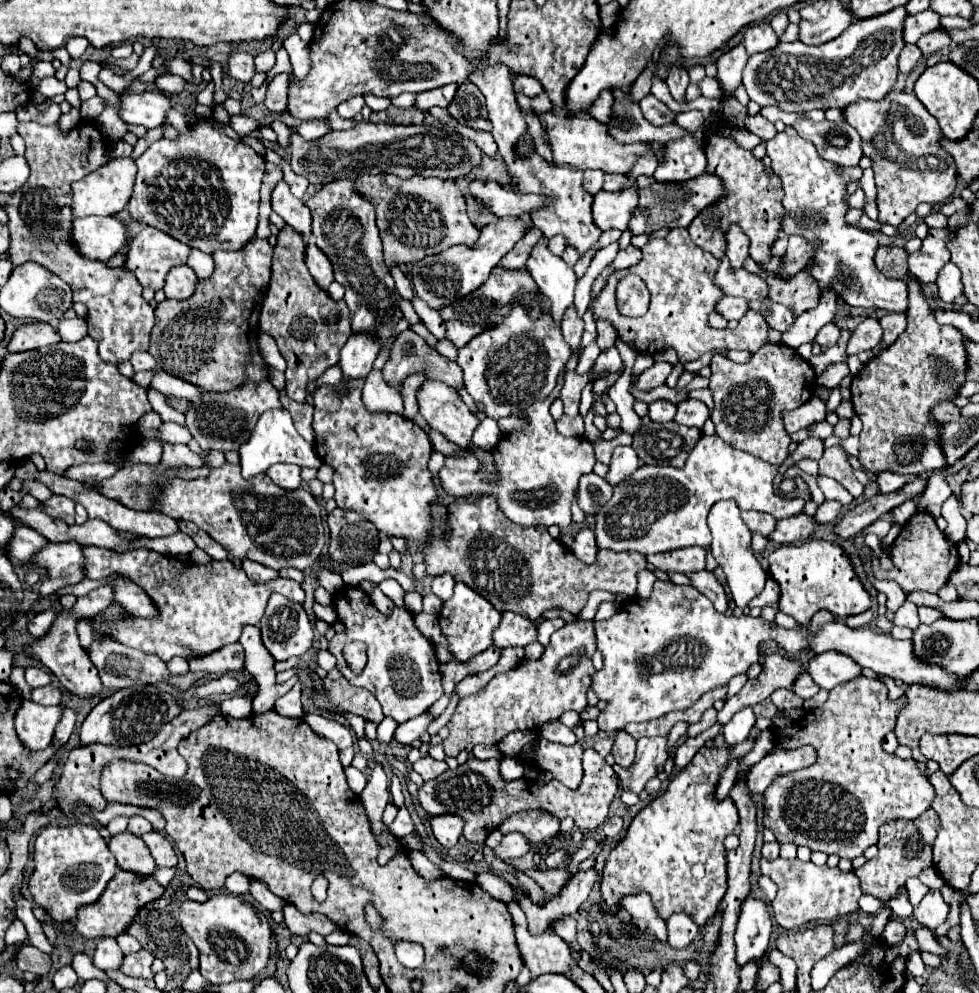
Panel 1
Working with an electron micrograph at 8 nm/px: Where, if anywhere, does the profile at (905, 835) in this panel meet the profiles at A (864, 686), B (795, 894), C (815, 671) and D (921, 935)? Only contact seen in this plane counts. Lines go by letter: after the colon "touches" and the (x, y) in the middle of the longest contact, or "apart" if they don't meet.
A: touches (900, 819)
B: touches (858, 880)
C: apart
D: apart

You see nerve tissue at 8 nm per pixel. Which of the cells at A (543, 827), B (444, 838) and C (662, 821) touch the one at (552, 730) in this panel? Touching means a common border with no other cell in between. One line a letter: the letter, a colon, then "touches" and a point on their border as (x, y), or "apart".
A: apart
B: apart
C: apart

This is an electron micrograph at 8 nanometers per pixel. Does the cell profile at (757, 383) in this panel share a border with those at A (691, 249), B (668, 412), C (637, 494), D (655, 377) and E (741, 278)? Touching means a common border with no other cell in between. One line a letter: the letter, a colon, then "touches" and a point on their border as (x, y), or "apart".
A: touches (759, 348)
B: apart
C: touches (746, 452)
D: apart
E: apart

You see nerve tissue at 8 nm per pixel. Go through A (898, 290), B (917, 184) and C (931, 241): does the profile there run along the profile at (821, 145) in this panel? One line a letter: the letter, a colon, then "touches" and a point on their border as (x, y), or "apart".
A: touches (814, 146)
B: touches (857, 133)
C: apart

